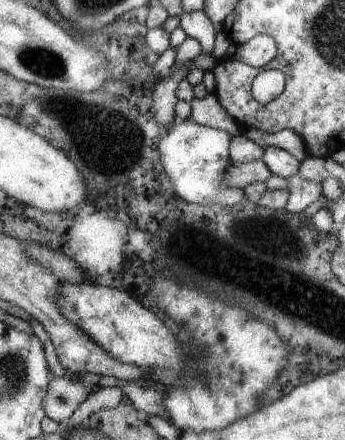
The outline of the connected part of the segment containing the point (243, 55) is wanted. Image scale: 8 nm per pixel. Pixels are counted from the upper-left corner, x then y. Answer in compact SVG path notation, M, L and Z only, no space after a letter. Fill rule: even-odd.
M258 34L245 43L230 43L225 51L225 59L235 59L251 67L261 67L277 54L274 40L266 34Z

